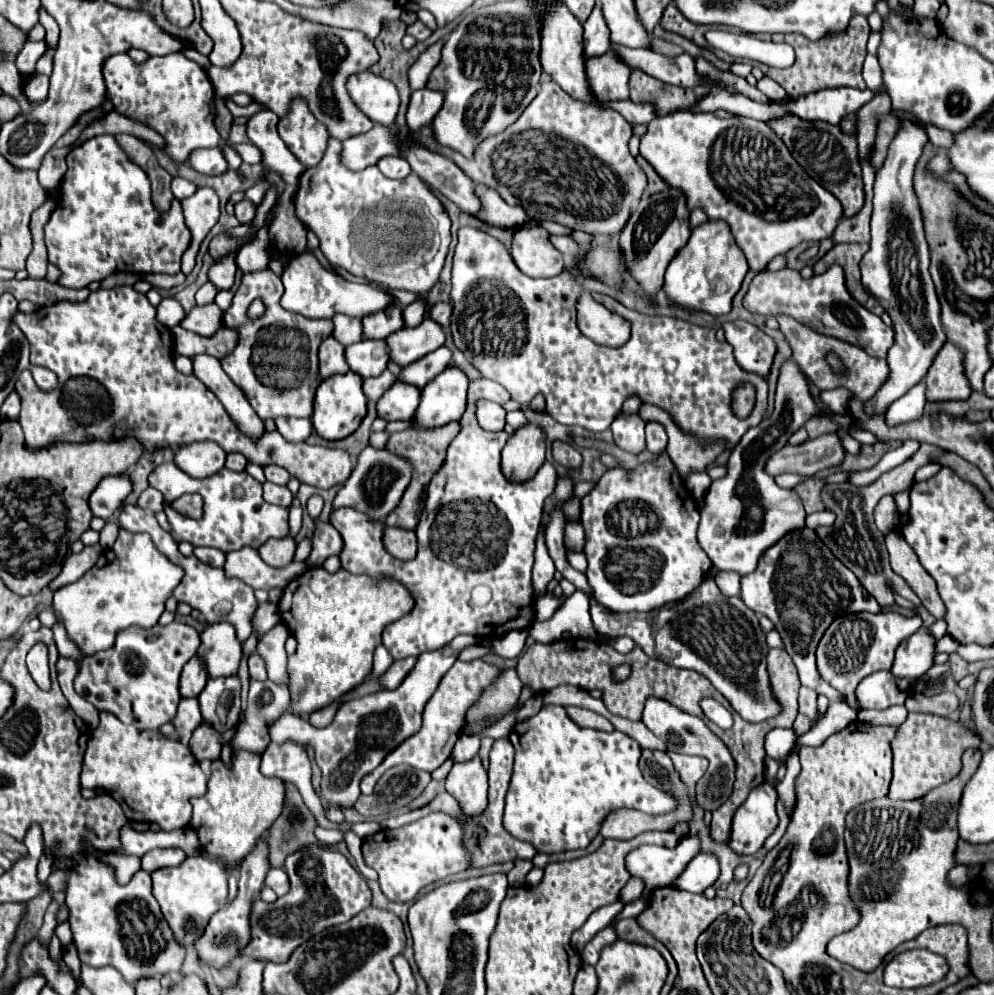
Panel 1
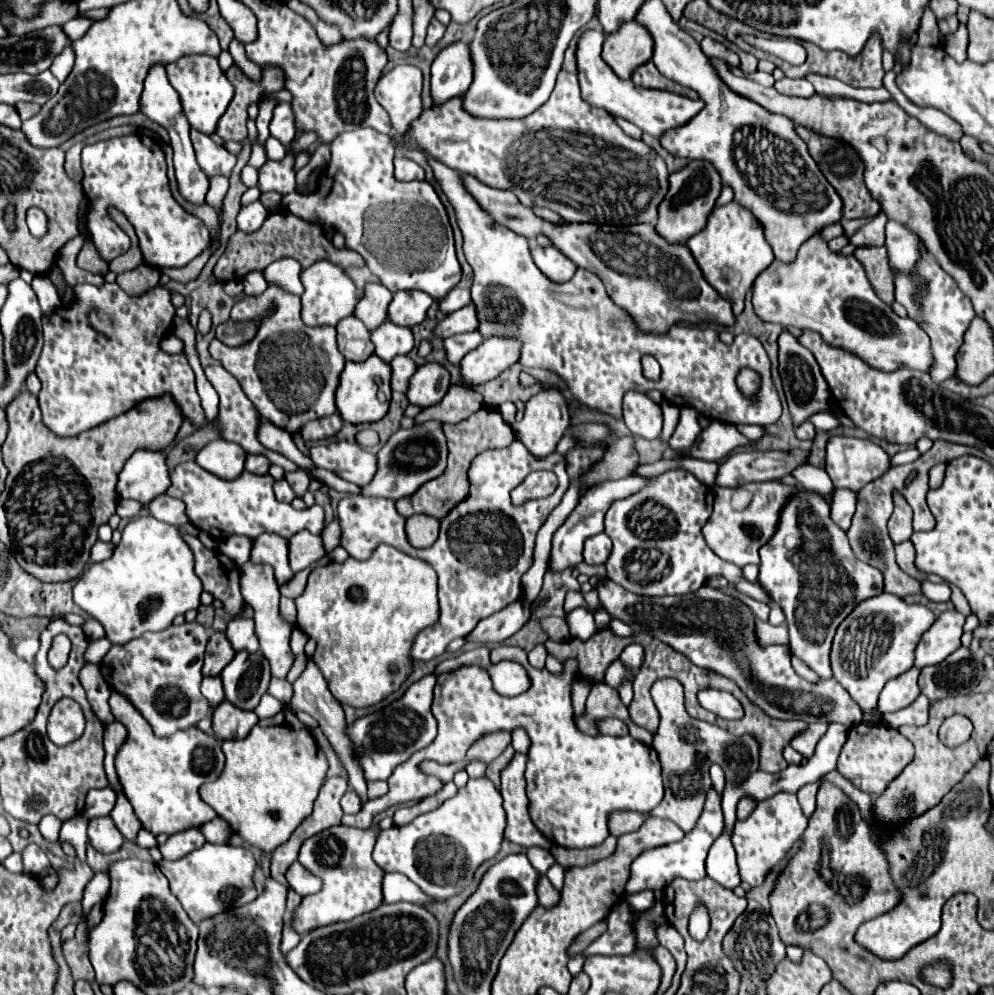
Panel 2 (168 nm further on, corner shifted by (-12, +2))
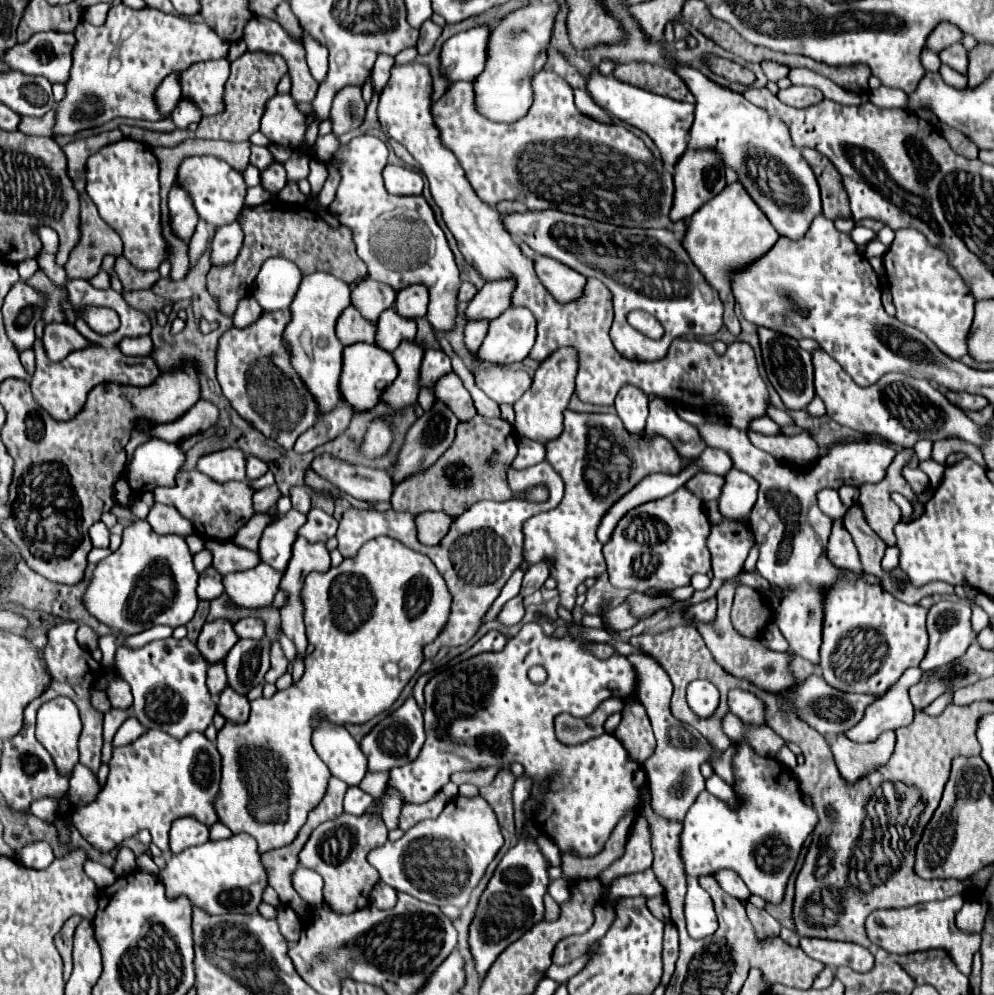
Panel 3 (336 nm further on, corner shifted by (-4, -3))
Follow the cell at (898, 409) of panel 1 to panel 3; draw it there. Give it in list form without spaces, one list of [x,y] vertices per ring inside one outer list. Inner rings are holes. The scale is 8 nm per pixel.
[[[901,228],[895,232],[893,244],[883,256],[883,266],[897,308],[897,320],[925,332],[947,356],[955,360],[965,356],[975,314],[975,298],[965,280],[961,280],[957,270],[949,264],[945,252],[931,246],[925,240],[925,234],[915,232],[913,228]]]

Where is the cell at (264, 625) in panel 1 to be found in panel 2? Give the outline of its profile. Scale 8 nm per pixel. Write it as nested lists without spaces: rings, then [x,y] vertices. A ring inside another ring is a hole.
[[[245,563],[241,567],[241,595],[243,599],[253,607],[253,621],[255,621],[255,635],[259,639],[259,651],[265,655],[265,659],[271,665],[271,675],[273,677],[287,677],[291,663],[293,663],[293,653],[289,649],[289,637],[293,631],[293,625],[283,619],[279,611],[279,587],[273,577],[273,569],[269,565],[253,565]]]

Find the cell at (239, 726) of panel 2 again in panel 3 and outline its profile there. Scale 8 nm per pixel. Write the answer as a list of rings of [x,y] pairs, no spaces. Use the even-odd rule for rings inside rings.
[[[225,688],[221,692],[219,698],[219,712],[229,720],[229,722],[237,722],[243,724],[245,718],[249,716],[249,700],[247,696],[241,696],[239,692],[233,692],[233,688]]]

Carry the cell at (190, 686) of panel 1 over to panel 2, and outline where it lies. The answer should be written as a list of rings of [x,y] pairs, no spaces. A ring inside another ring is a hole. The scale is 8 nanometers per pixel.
[[[213,633],[207,651],[205,651],[205,665],[203,665],[203,675],[219,675],[225,665],[235,657],[229,641],[225,639],[225,633]]]

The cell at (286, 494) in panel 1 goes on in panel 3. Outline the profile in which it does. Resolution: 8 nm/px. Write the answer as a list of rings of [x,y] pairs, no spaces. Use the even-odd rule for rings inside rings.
[[[269,486],[269,488],[263,488],[263,490],[257,490],[253,494],[253,508],[257,508],[257,512],[265,512],[269,508],[273,508],[279,500],[281,492],[277,486]]]

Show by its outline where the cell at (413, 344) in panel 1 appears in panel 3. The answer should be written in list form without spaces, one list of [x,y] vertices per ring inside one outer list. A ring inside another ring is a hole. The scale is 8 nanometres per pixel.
[[[501,278],[501,280],[487,282],[475,294],[475,298],[469,302],[469,308],[465,312],[467,318],[469,320],[479,320],[479,318],[493,320],[493,318],[497,318],[499,314],[503,314],[511,306],[513,288],[517,288],[515,278]]]

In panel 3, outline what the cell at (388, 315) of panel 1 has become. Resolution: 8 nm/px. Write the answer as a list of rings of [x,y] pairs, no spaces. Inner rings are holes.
[[[413,284],[413,286],[397,292],[395,308],[401,316],[421,318],[427,312],[427,302],[429,302],[427,288],[423,288],[423,284]]]

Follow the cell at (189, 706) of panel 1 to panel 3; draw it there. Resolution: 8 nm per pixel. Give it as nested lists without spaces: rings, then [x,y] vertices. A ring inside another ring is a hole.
[[[223,660],[209,666],[209,672],[207,672],[207,686],[209,686],[211,696],[217,700],[219,692],[227,686],[227,676],[225,676],[225,664],[223,664]]]

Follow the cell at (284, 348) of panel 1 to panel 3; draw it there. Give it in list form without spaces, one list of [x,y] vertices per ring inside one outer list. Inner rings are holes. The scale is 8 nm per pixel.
[[[289,310],[263,312],[255,324],[225,332],[217,348],[217,380],[225,398],[243,420],[285,450],[291,450],[295,440],[317,422],[317,404],[291,368],[289,352],[281,340],[289,320]]]

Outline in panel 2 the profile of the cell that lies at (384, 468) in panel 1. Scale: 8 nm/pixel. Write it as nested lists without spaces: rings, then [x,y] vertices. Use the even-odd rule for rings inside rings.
[[[429,421],[423,425],[413,425],[411,429],[399,429],[397,433],[393,433],[389,437],[389,441],[377,453],[377,475],[373,477],[371,483],[361,487],[361,495],[363,497],[385,497],[385,499],[393,499],[393,501],[403,499],[405,495],[413,495],[413,491],[417,491],[425,481],[441,475],[445,465],[447,465],[447,443],[445,443],[445,435],[441,431],[441,423]]]

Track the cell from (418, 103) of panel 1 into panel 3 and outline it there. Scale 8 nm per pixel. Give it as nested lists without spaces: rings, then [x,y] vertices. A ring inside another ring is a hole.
[[[475,26],[445,42],[441,50],[441,72],[449,82],[469,82],[485,70],[489,32],[489,26]]]

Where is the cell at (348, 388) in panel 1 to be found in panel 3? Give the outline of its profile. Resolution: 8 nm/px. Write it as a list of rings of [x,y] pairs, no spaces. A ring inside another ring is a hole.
[[[351,344],[343,350],[343,374],[341,374],[341,392],[345,402],[355,410],[369,410],[377,406],[383,390],[393,384],[397,378],[397,364],[393,364],[391,352],[377,348],[377,344]]]

